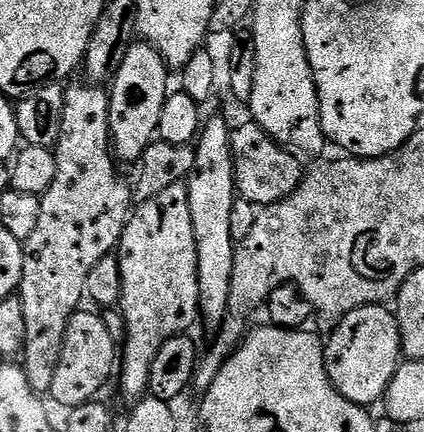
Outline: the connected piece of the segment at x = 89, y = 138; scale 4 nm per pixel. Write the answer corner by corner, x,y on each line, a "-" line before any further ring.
70,84
68,88
65,89
63,127
61,128
61,134
55,146
55,183
51,183
51,187
41,197
39,223
35,226
35,232
31,235
31,239
27,239
23,243
25,258
23,259
23,279
21,280
19,290
19,296
23,303
23,319
27,319
27,339
25,340
25,348
23,350
23,364
25,366
27,381
31,383
31,387
38,395
48,394
51,383
55,380
55,367
59,367
59,355
63,351
63,339
67,331
67,323
73,318
73,314
82,308
81,301
84,302
86,300
85,288
87,287
87,275
91,275
91,267
95,267
95,263
99,263
99,259
110,256
110,254
120,246
125,224
129,222
129,218
135,208
134,186
130,184
129,181
127,183
121,178
121,173
117,170
117,168
119,168
118,162
111,156
108,92
106,92
100,84
84,84
85,85

